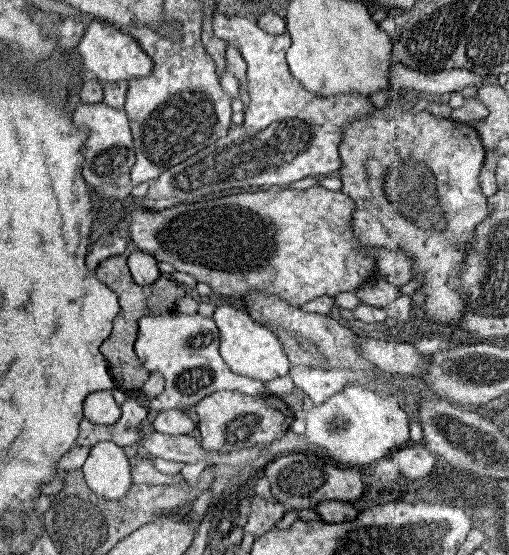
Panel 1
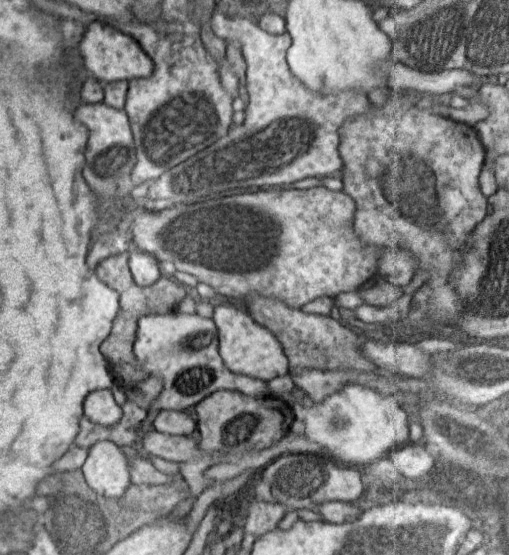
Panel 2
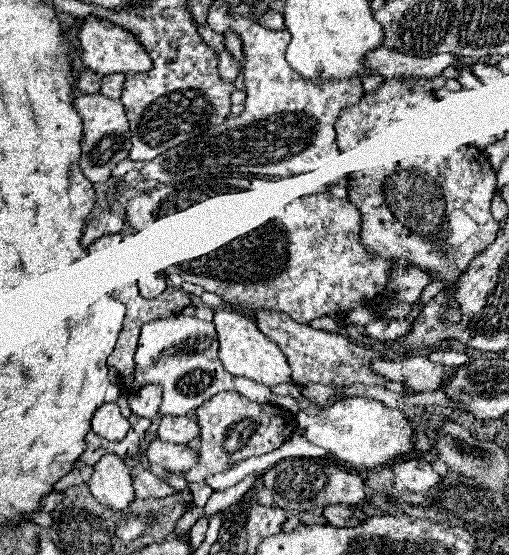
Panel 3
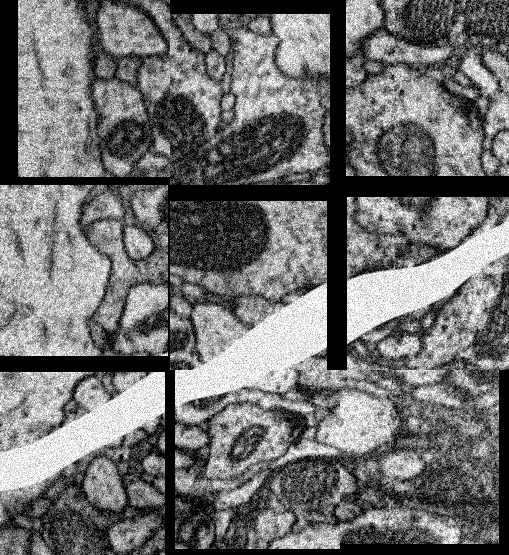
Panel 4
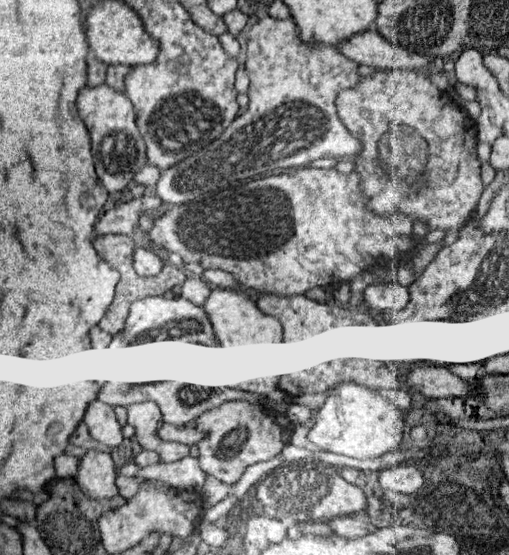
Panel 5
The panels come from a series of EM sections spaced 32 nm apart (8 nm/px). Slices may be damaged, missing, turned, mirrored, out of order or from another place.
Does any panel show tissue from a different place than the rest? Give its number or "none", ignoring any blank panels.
none

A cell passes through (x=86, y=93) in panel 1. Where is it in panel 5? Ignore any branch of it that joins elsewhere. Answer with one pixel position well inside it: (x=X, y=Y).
(x=97, y=72)

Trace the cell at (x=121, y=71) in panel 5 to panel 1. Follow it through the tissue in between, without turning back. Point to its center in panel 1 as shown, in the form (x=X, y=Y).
(x=115, y=94)

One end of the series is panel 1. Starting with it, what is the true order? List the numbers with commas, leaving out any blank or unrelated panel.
1, 2, 3, 4, 5

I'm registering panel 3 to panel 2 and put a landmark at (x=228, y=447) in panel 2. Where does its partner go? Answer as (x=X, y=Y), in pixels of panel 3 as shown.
(x=230, y=452)

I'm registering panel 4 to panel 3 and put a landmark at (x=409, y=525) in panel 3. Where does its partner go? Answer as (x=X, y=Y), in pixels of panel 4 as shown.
(x=398, y=514)

